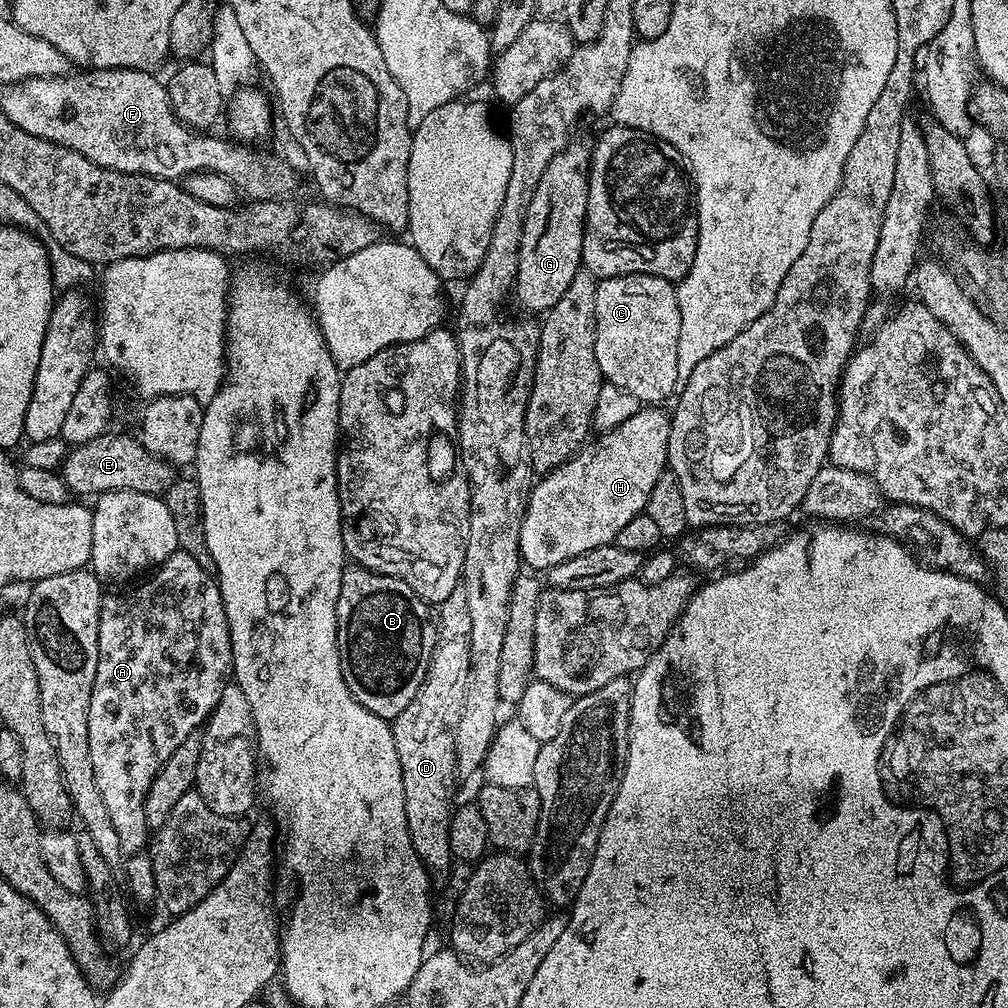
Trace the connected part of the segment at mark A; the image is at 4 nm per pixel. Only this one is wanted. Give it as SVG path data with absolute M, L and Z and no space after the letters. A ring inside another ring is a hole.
M177 550L144 579L129 592L105 591L100 597L98 670L94 674L90 694L88 733L94 782L98 782L98 791L102 793L102 803L106 805L110 819L114 821L114 830L118 830L118 842L123 853L122 880L127 895L133 905L136 903L148 908L155 905L157 899L154 870L150 854L146 851L150 843L150 829L146 822L144 799L170 754L174 754L174 750L178 750L178 746L182 746L182 742L186 742L186 738L190 738L207 721L214 706L218 706L218 698L222 698L222 690L232 676L232 643L220 585L215 575L202 570L190 554Z

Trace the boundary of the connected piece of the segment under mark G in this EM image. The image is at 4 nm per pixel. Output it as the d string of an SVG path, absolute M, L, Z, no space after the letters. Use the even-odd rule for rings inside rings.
M569 142L558 155L550 158L550 166L542 170L538 190L530 198L526 222L522 226L522 246L518 246L518 274L514 285L514 300L525 308L525 313L549 312L570 290L574 274L582 271L582 238L588 205L588 166L592 150L586 143Z

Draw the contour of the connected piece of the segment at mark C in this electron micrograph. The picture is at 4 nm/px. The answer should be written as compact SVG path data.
M615 276L597 283L594 354L598 358L600 375L607 383L633 395L641 405L663 405L663 400L677 391L681 383L678 378L678 338L681 334L682 314L678 310L673 281L657 276Z

